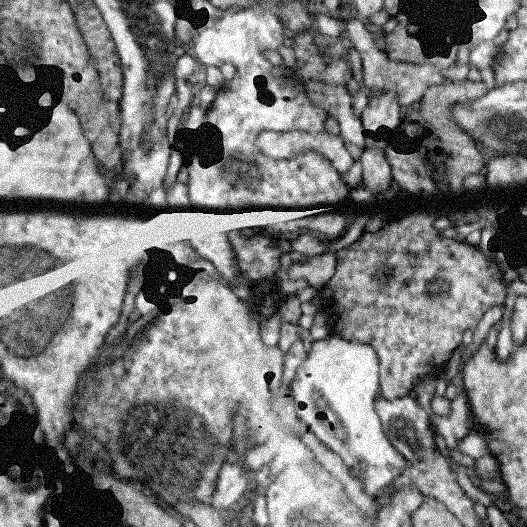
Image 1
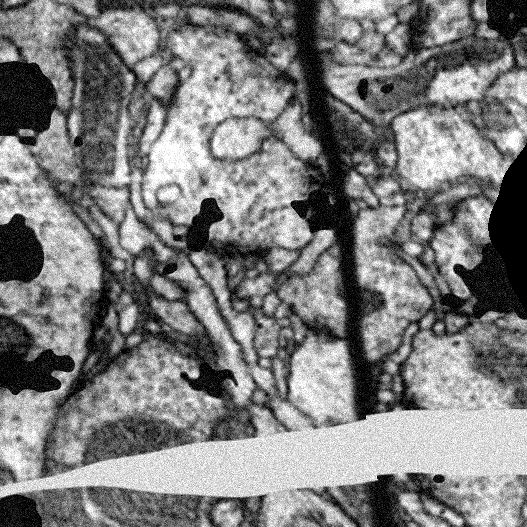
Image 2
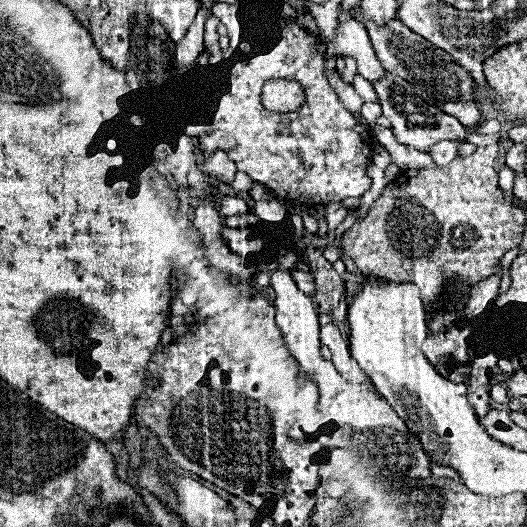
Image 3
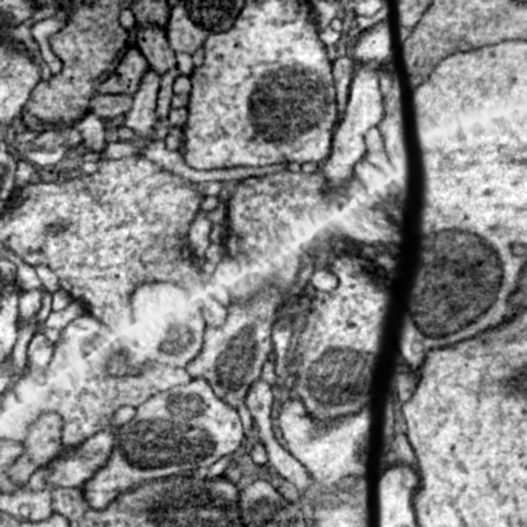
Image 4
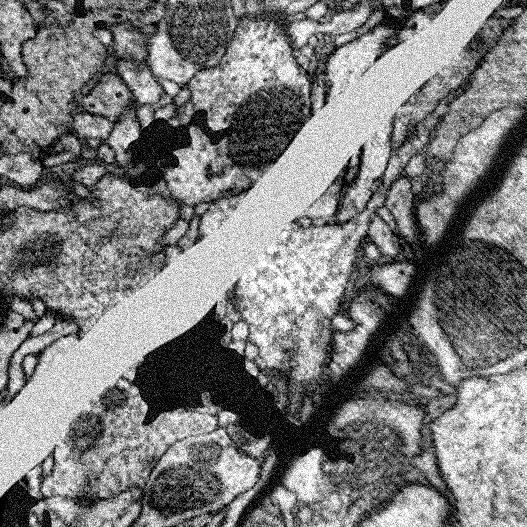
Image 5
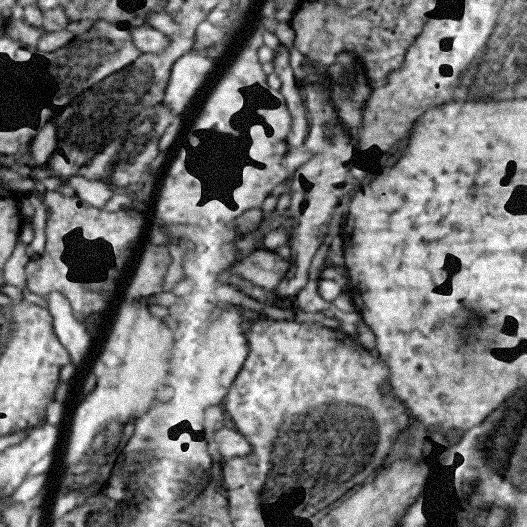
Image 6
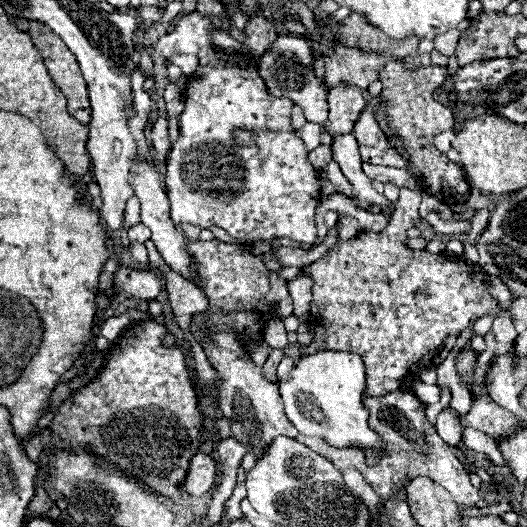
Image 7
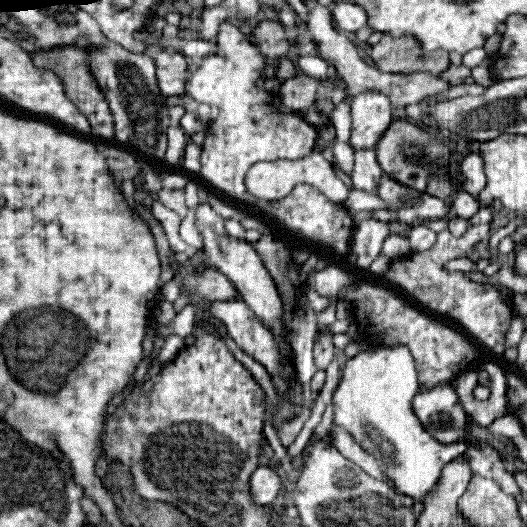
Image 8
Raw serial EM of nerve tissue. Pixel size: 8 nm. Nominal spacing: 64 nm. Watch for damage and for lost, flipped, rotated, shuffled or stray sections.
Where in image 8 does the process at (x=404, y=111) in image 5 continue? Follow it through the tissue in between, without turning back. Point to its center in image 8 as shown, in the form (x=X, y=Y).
(x=70, y=63)

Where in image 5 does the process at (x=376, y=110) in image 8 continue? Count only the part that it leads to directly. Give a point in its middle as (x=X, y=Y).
(x=138, y=77)

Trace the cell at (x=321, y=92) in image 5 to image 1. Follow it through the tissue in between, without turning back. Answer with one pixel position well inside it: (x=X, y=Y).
(x=196, y=118)

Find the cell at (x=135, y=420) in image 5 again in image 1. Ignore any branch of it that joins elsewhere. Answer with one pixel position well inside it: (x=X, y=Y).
(x=407, y=426)

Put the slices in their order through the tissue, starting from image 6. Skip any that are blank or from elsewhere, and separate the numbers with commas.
6, 3, 2, 8, 1, 7, 4, 5

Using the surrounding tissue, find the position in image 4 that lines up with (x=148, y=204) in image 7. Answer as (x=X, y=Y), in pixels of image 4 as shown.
(x=355, y=136)

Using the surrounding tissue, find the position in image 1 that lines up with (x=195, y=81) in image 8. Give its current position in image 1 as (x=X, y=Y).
(x=210, y=41)

